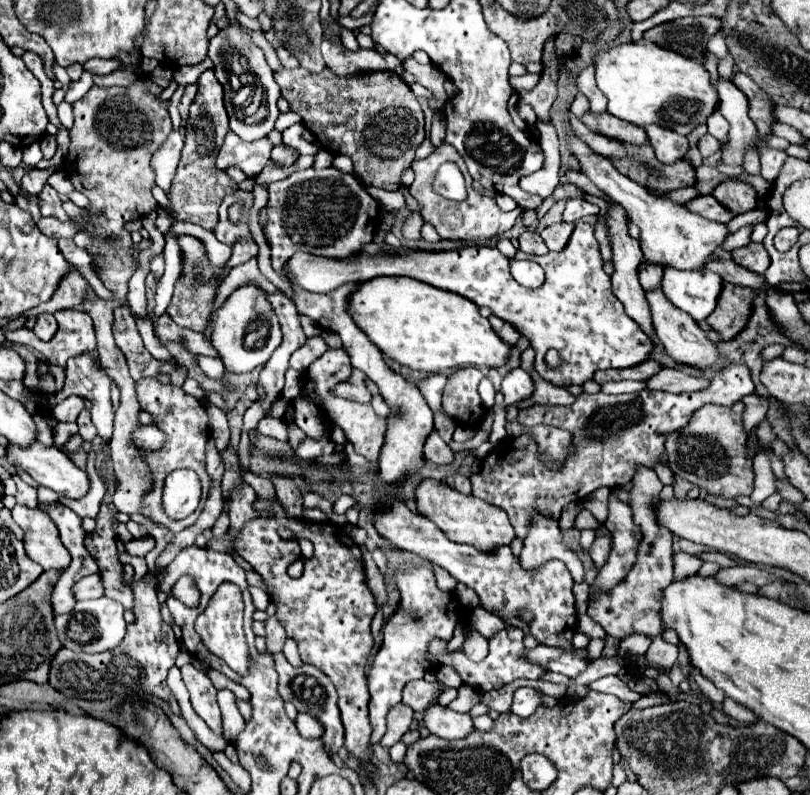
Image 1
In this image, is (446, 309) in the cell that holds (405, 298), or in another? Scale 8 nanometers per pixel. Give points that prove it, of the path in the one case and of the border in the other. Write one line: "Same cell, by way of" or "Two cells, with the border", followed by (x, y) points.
Same cell, by way of (420, 308)

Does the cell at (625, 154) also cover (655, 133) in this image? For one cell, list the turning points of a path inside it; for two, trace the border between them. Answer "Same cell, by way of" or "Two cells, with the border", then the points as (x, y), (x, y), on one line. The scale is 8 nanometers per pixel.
Two cells, with the border (648, 143), (654, 149), (655, 155), (658, 157), (658, 160), (662, 162), (662, 164), (674, 164), (674, 162), (684, 159)

